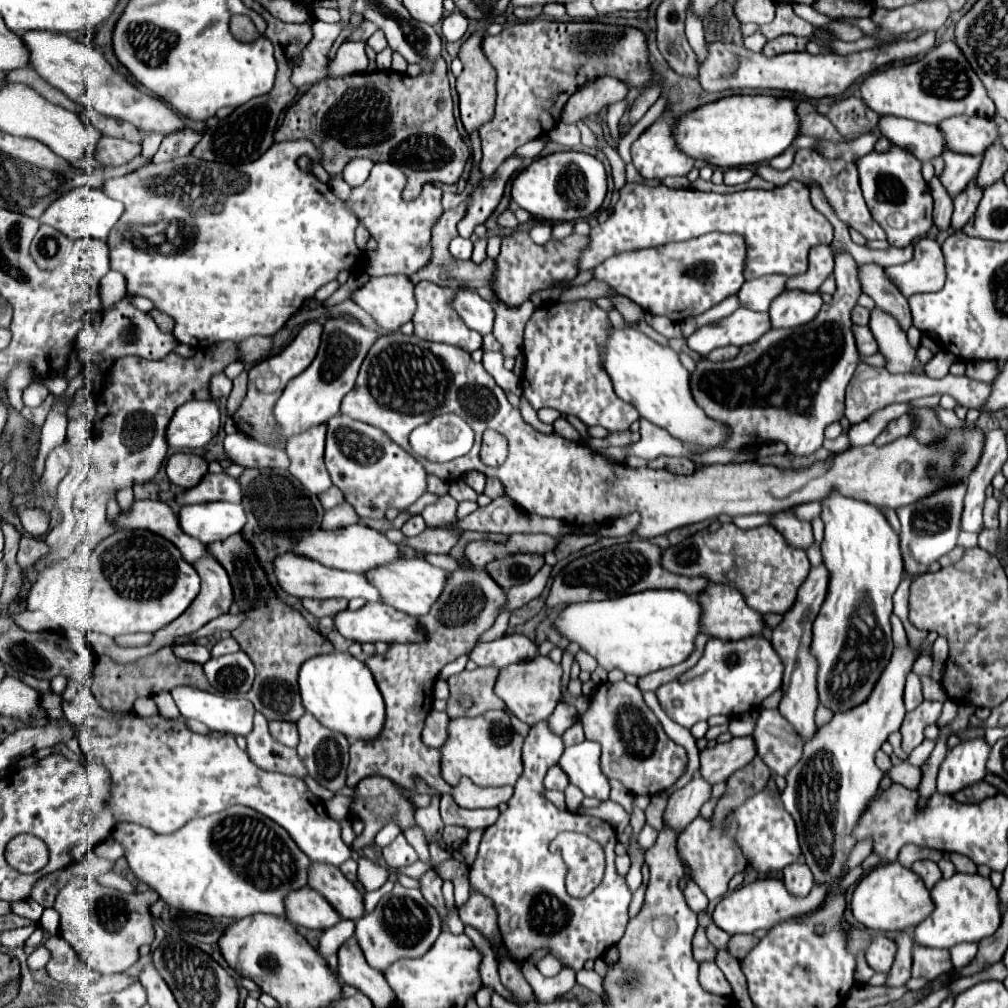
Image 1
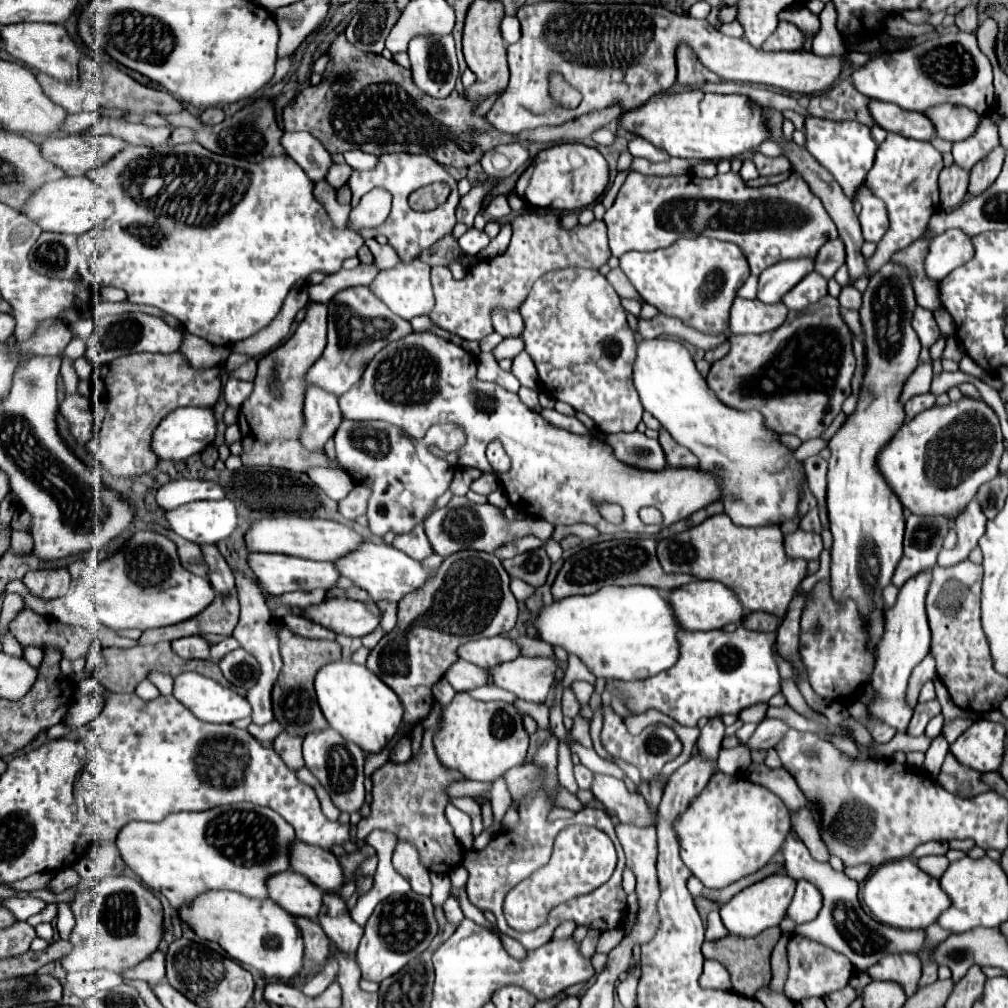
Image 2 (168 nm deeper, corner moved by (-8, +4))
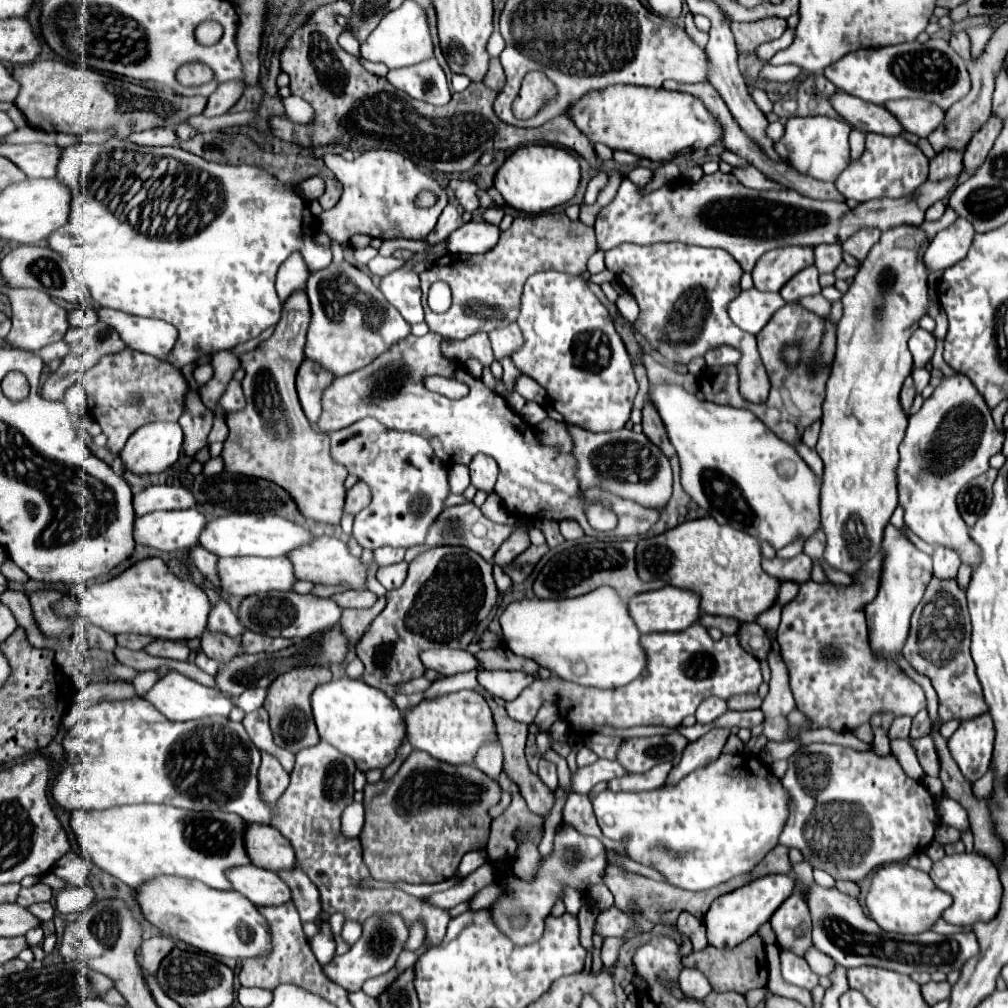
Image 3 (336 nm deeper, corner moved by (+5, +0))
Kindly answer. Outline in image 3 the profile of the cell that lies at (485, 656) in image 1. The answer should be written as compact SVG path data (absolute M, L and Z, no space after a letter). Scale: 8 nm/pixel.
M450 647L424 651L422 661L428 669L436 669L442 675L456 675L462 671L482 669L482 661L476 655L464 649L450 649Z

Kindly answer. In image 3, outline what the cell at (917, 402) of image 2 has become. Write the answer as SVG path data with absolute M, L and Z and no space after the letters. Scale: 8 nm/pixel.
M908 377L904 381L904 387L902 387L902 393L900 393L900 403L902 403L902 409L908 413L910 407L912 407L912 401L916 397L916 385L912 381L912 377Z

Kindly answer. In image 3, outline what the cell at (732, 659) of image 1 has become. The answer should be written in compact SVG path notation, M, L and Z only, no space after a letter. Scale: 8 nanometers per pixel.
M700 623L680 633L648 633L642 635L642 645L648 653L648 673L624 687L596 689L562 681L558 677L534 681L520 697L506 703L512 719L532 723L544 701L554 701L560 713L576 733L588 733L594 725L612 725L618 729L636 725L664 725L678 727L684 717L694 715L696 707L706 697L720 697L728 701L734 695L756 693L762 685L760 663L740 647L736 635L724 635L720 641L708 637L706 627Z

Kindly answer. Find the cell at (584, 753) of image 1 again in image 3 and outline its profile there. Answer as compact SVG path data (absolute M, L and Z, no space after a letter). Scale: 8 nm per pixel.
M740 753L722 755L716 763L692 771L672 787L664 785L642 793L614 793L604 789L594 795L592 805L604 837L612 841L626 841L628 853L632 853L634 861L654 867L668 879L670 885L688 891L712 889L736 875L750 873L754 865L778 845L784 821L788 819L788 793L784 793L780 779L776 779L764 763L758 767L756 759L752 771L750 757Z

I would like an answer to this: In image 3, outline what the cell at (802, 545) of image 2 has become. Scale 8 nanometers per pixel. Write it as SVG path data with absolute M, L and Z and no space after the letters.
M800 553L792 559L762 559L762 569L768 575L778 577L780 581L796 581L804 583L810 579L810 569L812 569L812 559L806 553Z

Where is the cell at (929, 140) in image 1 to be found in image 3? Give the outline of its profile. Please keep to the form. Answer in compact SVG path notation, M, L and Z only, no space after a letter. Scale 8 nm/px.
M836 93L832 97L832 105L854 129L860 129L864 133L896 137L904 131L900 121L882 105L872 105L844 93Z

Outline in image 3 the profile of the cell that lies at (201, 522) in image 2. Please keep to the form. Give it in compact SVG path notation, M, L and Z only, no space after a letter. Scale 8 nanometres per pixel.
M196 509L154 511L136 519L134 541L160 551L190 549L198 545L208 519Z

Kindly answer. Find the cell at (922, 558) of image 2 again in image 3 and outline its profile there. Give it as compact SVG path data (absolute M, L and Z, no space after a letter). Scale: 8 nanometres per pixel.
M878 553L854 575L852 587L840 587L832 583L806 581L800 585L796 599L784 605L782 621L778 627L778 643L782 649L782 659L790 673L790 689L796 699L796 707L812 721L812 727L830 727L834 731L852 731L854 727L868 723L870 715L876 711L892 711L896 717L910 715L926 709L926 697L920 685L912 681L902 669L892 669L884 661L872 657L868 645L868 627L864 619L864 605L876 597L880 587L884 553Z

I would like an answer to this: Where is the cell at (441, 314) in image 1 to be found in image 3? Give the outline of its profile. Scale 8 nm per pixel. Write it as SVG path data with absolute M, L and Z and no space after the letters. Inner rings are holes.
M554 211L554 213L542 213L542 215L520 215L514 217L510 229L506 229L504 233L500 233L500 241L496 243L494 249L482 253L482 255L444 255L442 259L434 261L438 265L432 265L428 271L420 273L420 281L422 281L422 305L424 305L424 313L426 313L426 323L430 327L432 333L440 333L444 339L466 339L478 331L492 331L496 327L502 325L510 325L516 321L518 317L518 309L520 309L520 295L522 295L522 287L524 281L538 273L538 271L564 271L570 275L582 275L586 271L586 263L590 259L590 255L596 253L596 237L594 237L594 229L580 223L580 221L572 221L566 217L566 213L562 211ZM442 279L450 285L452 289L452 307L446 313L434 313L428 303L428 287L436 281Z

